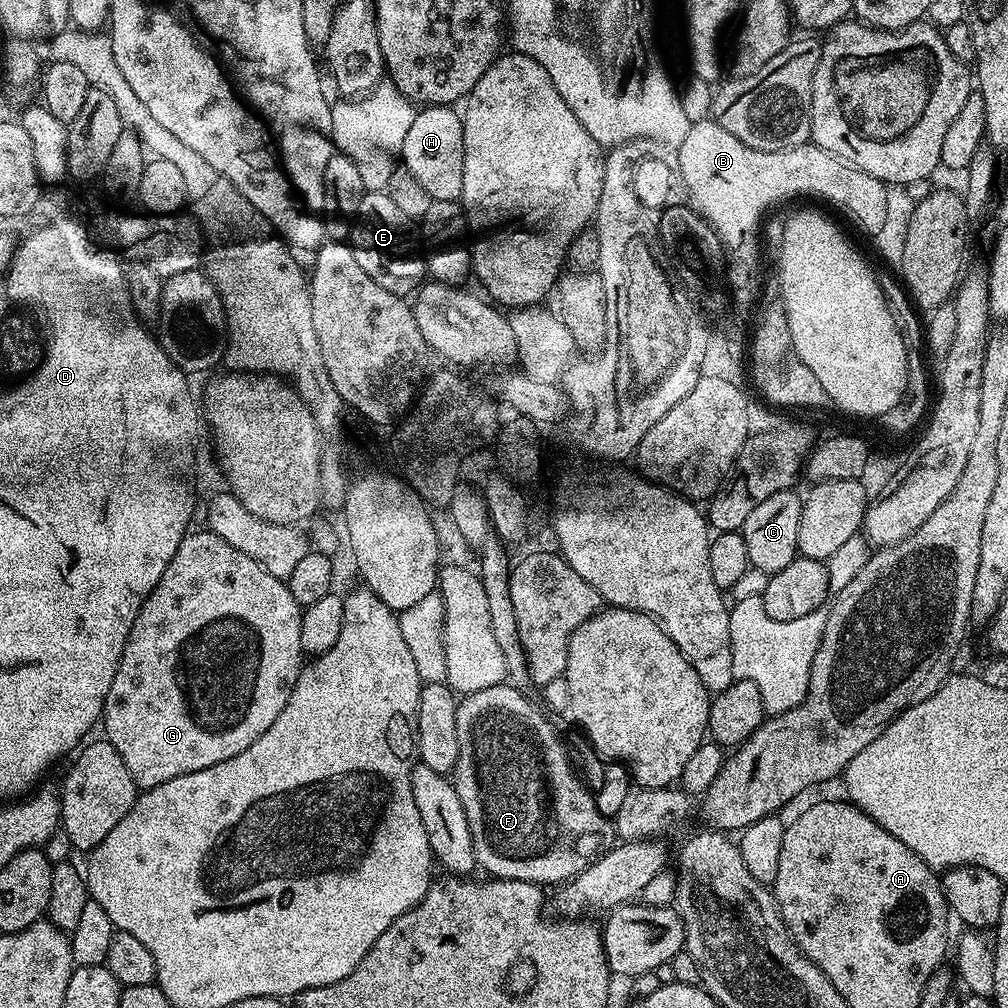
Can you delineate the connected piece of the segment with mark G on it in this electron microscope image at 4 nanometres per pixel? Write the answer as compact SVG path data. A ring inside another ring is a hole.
M192 530L178 542L178 550L174 550L166 570L162 570L162 578L158 578L158 582L154 586L152 593L146 598L146 602L142 602L142 606L138 610L138 618L134 618L134 626L119 649L122 654L122 662L118 662L118 670L114 674L114 682L110 682L110 690L106 694L106 702L104 703L104 715L102 717L103 735L112 743L114 750L118 750L118 754L122 754L122 762L126 762L126 770L130 770L130 778L134 778L137 789L147 790L154 786L162 786L162 782L170 782L170 778L182 778L182 774L194 774L194 770L206 770L218 762L226 762L226 758L234 758L234 754L242 754L242 750L246 750L246 746L250 746L259 736L266 734L266 730L270 730L274 718L278 718L278 714L282 714L282 710L286 706L286 702L296 685L296 679L300 677L302 667L302 653L300 651L300 639L302 638L301 611L301 604L294 602L294 594L290 594L285 581L274 578L274 574L270 574L270 570L266 570L258 562L254 562L254 558L242 554L242 550L234 550L234 546L230 546L230 542L222 542L222 538L218 538L218 534L207 530L201 530L201 532Z

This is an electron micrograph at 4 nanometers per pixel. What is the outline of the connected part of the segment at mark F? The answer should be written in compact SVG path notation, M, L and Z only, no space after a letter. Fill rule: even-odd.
M507 682L498 686L490 686L490 690L478 690L474 694L463 697L457 703L458 710L458 762L452 767L450 779L454 790L458 790L458 798L462 801L462 810L466 810L466 822L470 826L470 838L472 839L472 853L476 855L477 865L481 869L488 871L487 875L501 880L521 880L531 884L541 886L559 886L572 877L592 865L593 860L597 859L609 847L608 828L610 832L610 820L600 813L600 808L596 805L597 798L590 791L583 779L578 775L577 769L572 769L572 764L568 761L568 752L564 749L564 744L560 741L558 733L552 729L552 724L547 720L539 707L535 708L526 698L523 691L512 688Z

